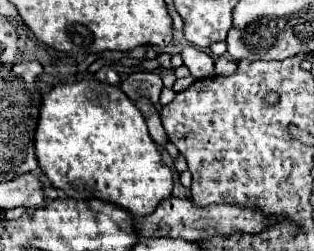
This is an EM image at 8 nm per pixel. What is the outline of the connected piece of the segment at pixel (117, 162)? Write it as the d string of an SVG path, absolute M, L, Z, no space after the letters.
M82 80L74 84L56 84L42 98L38 126L34 134L36 160L54 188L60 188L68 198L100 198L126 208L136 216L154 212L160 200L172 194L172 172L164 166L158 146L152 142L144 116L134 102L118 88L100 80Z

